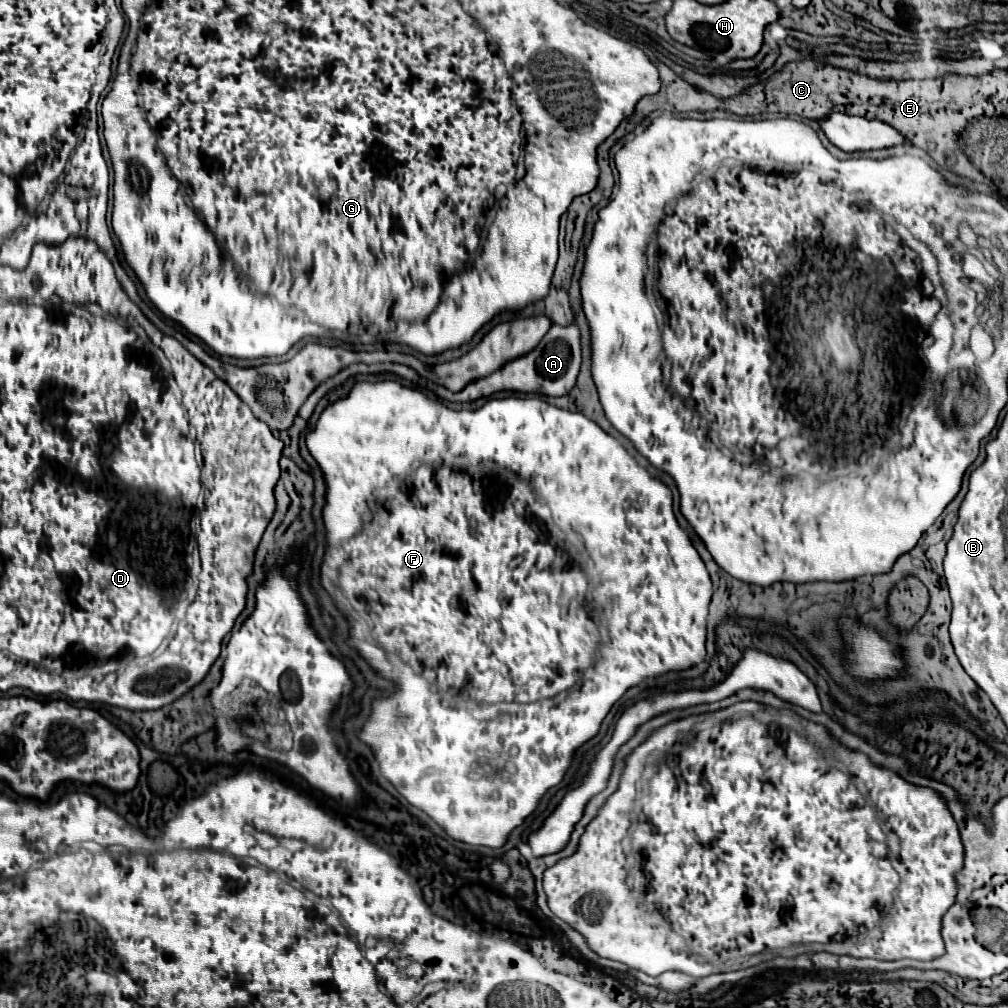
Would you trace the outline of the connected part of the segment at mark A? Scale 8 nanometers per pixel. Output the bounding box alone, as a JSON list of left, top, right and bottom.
[455,324,581,402]

